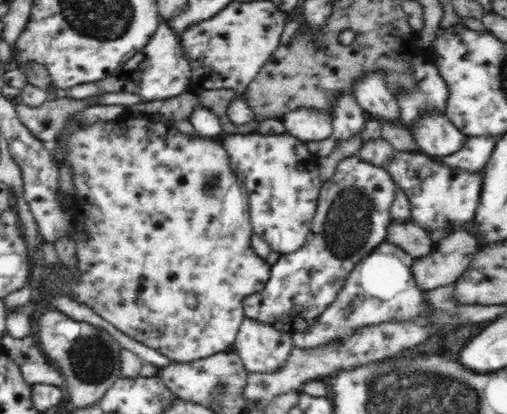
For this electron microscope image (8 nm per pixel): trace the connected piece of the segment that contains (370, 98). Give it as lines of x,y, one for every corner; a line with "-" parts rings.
369,74
357,83
354,97
369,117
391,123
399,119
399,102
385,87
382,74

